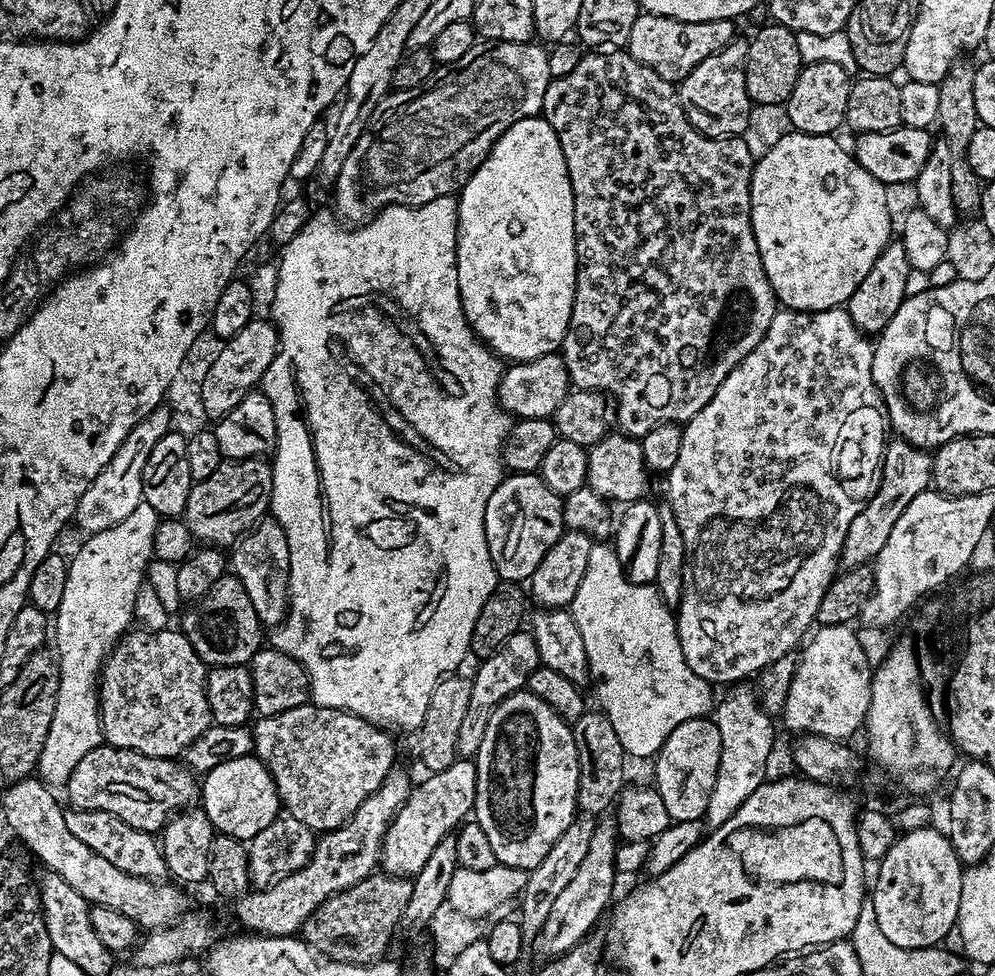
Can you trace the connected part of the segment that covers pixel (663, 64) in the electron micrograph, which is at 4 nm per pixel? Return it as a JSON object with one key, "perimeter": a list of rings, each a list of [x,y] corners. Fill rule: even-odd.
{"perimeter":[[[641,11],[630,30],[626,51],[635,60],[642,62],[642,66],[650,66],[650,70],[654,70],[654,74],[673,82],[679,82],[686,78],[686,74],[690,74],[690,70],[694,70],[694,66],[698,66],[698,62],[706,62],[706,58],[710,58],[710,54],[718,54],[718,50],[722,50],[731,40],[737,39],[736,26],[738,26],[736,20],[686,22],[685,20],[675,20],[669,16],[659,16],[653,12]]]}

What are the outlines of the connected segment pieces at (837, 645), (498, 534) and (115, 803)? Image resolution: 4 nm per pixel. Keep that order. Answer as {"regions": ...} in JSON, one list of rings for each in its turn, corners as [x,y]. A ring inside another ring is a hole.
{"regions":[[[[846,624],[820,626],[811,633],[812,641],[803,645],[804,653],[799,653],[796,673],[790,682],[790,690],[786,694],[782,709],[785,726],[796,732],[795,734],[822,735],[844,742],[849,739],[847,736],[852,736],[859,728],[861,731],[865,727],[874,664],[873,661],[868,661],[868,652],[864,649],[863,642],[856,637],[854,629],[855,627]]],[[[536,472],[505,475],[486,502],[486,546],[501,581],[528,582],[546,552],[566,531],[564,500]]],[[[105,743],[90,750],[90,754],[74,766],[66,791],[72,808],[102,810],[122,818],[122,822],[138,830],[153,834],[159,833],[177,814],[191,809],[202,796],[197,773],[183,763]]]]}

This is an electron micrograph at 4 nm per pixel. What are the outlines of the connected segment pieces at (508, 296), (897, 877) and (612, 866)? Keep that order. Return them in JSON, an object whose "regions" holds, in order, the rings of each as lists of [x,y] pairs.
{"regions":[[[[543,115],[514,122],[460,189],[456,269],[468,325],[497,356],[523,362],[563,345],[576,289],[574,194],[558,134]]],[[[936,826],[924,829],[905,831],[897,835],[896,841],[887,854],[878,862],[876,885],[870,888],[870,903],[878,930],[894,942],[894,946],[903,948],[935,948],[951,927],[956,926],[958,906],[962,898],[962,878],[965,869],[962,867],[956,850],[949,842],[947,835]]],[[[597,823],[593,837],[590,841],[590,850],[578,867],[578,874],[567,883],[566,890],[555,899],[546,922],[541,926],[540,932],[534,938],[536,952],[543,958],[563,956],[572,947],[579,944],[585,936],[593,931],[592,928],[600,920],[600,915],[609,907],[608,899],[612,896],[612,887],[616,884],[618,873],[616,871],[616,849],[618,847],[618,833],[615,823]]]]}

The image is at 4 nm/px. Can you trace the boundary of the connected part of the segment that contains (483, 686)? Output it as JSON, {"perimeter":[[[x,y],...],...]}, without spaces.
{"perimeter":[[[521,630],[505,641],[492,656],[481,659],[478,666],[480,669],[476,676],[471,677],[470,703],[462,717],[462,726],[458,729],[456,751],[464,758],[475,757],[476,751],[482,746],[482,734],[486,734],[488,719],[493,710],[510,694],[521,691],[527,685],[530,674],[541,667],[538,646],[527,631]]]}

